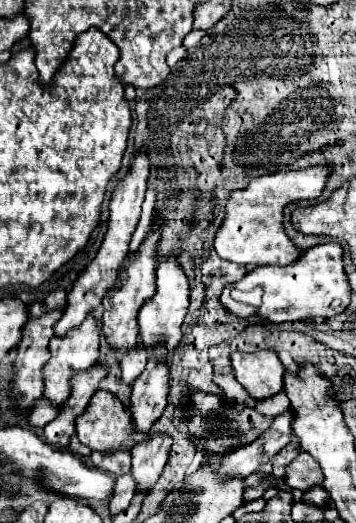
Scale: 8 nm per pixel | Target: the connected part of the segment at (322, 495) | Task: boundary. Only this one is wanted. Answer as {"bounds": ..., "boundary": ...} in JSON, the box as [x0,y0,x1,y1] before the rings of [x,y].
{"bounds":[303,487,329,507],"boundary":[[[315,487],[315,489],[311,489],[311,491],[307,491],[303,495],[303,501],[307,505],[313,505],[313,507],[325,507],[327,499],[329,499],[329,493],[325,489],[321,489],[321,487]]]}

